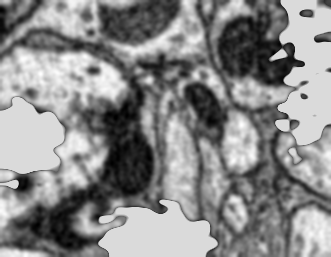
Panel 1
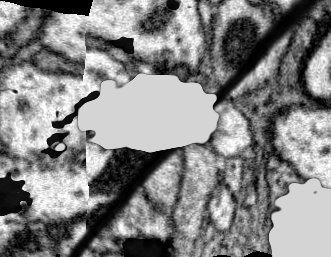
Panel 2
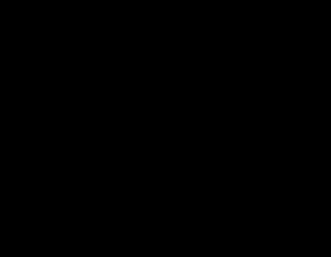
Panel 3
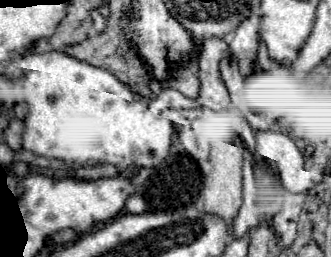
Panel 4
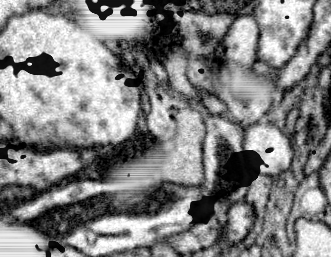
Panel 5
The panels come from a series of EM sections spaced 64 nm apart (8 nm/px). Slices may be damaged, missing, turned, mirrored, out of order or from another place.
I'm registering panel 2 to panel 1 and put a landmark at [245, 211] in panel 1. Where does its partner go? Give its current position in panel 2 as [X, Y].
[228, 197]

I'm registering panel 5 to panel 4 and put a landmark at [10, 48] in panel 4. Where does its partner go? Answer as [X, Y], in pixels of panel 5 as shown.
[7, 6]

